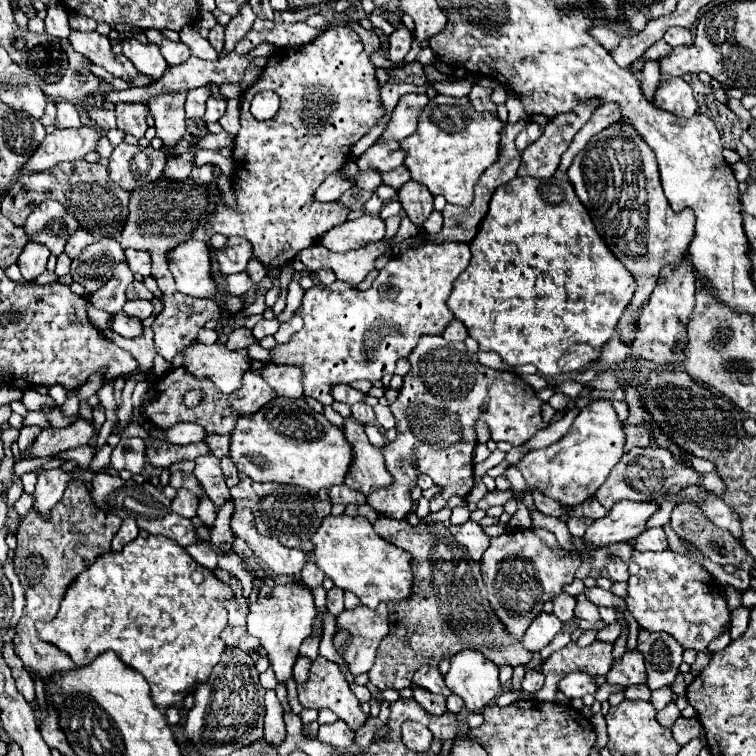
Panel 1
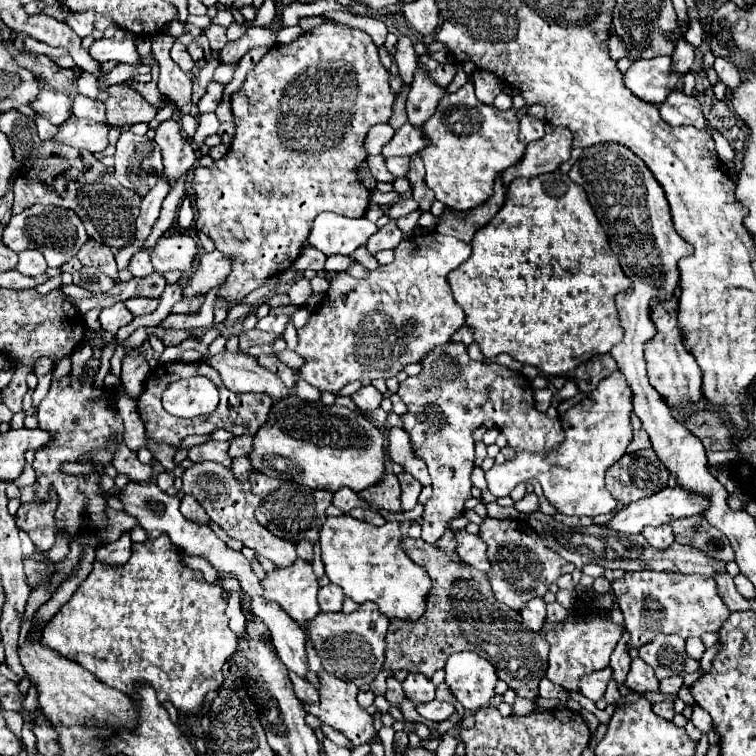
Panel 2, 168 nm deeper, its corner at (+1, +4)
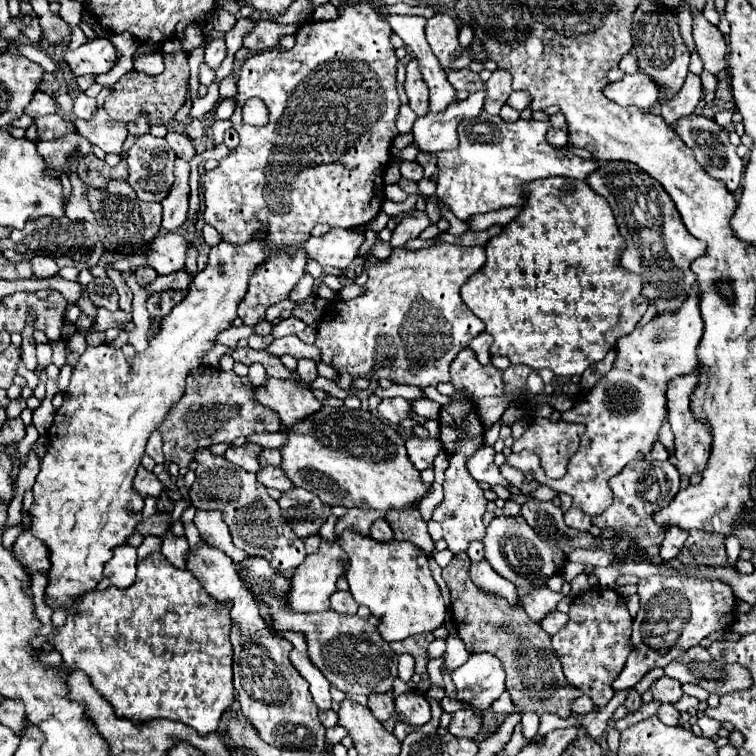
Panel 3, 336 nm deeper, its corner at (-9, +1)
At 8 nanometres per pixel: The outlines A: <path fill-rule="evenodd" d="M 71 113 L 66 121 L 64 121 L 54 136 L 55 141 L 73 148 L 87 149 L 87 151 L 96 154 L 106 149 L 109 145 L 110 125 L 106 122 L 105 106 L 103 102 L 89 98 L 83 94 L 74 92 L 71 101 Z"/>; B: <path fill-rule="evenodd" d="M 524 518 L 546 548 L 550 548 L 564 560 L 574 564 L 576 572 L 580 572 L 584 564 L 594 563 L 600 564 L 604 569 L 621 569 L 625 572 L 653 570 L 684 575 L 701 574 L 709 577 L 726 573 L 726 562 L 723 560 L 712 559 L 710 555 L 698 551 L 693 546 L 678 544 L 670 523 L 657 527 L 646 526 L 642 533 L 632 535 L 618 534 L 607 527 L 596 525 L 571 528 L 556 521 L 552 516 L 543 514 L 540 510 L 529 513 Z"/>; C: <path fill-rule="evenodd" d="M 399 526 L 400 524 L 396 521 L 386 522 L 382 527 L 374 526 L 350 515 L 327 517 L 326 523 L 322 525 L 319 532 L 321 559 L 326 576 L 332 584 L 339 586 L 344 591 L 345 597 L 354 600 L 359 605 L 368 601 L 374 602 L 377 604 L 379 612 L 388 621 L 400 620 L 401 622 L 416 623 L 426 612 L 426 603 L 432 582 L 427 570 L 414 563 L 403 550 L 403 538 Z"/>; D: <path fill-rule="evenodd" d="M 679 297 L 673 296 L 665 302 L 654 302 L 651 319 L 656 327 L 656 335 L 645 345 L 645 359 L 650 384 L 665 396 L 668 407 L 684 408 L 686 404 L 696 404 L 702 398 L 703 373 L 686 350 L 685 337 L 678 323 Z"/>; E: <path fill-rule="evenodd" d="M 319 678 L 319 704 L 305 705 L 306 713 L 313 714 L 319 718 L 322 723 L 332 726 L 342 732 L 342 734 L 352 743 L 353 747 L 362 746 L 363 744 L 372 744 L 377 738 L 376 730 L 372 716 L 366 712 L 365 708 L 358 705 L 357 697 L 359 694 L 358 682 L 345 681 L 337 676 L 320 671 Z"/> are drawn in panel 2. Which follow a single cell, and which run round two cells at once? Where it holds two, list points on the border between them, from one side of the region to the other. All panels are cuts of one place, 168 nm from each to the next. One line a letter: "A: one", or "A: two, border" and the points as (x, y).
A: two, border (72, 115), (89, 118), (105, 122)
B: two, border (640, 533), (648, 542), (659, 549), (666, 548), (675, 541)
C: one
D: one
E: one

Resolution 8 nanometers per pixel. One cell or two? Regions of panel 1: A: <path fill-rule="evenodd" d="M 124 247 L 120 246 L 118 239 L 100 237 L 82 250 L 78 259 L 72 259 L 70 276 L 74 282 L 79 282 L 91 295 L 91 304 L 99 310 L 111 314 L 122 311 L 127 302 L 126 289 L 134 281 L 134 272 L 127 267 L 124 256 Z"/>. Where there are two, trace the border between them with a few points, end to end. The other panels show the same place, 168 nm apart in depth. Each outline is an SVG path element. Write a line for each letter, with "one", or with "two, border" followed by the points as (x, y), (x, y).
A: two, border (124, 261), (122, 260), (113, 269), (109, 279), (90, 294)

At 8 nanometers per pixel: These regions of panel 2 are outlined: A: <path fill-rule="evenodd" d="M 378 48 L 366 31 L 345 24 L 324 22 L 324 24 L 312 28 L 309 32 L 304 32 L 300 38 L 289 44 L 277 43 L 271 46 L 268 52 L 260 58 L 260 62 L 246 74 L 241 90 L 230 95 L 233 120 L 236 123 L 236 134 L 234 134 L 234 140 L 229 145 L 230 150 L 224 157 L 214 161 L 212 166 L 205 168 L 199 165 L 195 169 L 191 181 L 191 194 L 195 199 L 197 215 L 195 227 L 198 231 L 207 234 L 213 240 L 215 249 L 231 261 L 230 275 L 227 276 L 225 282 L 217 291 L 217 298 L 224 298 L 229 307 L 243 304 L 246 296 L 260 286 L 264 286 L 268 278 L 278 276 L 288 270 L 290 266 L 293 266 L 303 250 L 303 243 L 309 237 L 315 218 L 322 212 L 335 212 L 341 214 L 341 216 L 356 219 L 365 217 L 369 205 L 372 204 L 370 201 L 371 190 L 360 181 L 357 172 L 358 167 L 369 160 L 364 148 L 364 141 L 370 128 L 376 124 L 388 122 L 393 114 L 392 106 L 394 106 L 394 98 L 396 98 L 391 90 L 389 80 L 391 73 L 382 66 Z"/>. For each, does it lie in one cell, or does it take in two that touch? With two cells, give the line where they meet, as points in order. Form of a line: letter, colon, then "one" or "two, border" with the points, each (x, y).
A: one

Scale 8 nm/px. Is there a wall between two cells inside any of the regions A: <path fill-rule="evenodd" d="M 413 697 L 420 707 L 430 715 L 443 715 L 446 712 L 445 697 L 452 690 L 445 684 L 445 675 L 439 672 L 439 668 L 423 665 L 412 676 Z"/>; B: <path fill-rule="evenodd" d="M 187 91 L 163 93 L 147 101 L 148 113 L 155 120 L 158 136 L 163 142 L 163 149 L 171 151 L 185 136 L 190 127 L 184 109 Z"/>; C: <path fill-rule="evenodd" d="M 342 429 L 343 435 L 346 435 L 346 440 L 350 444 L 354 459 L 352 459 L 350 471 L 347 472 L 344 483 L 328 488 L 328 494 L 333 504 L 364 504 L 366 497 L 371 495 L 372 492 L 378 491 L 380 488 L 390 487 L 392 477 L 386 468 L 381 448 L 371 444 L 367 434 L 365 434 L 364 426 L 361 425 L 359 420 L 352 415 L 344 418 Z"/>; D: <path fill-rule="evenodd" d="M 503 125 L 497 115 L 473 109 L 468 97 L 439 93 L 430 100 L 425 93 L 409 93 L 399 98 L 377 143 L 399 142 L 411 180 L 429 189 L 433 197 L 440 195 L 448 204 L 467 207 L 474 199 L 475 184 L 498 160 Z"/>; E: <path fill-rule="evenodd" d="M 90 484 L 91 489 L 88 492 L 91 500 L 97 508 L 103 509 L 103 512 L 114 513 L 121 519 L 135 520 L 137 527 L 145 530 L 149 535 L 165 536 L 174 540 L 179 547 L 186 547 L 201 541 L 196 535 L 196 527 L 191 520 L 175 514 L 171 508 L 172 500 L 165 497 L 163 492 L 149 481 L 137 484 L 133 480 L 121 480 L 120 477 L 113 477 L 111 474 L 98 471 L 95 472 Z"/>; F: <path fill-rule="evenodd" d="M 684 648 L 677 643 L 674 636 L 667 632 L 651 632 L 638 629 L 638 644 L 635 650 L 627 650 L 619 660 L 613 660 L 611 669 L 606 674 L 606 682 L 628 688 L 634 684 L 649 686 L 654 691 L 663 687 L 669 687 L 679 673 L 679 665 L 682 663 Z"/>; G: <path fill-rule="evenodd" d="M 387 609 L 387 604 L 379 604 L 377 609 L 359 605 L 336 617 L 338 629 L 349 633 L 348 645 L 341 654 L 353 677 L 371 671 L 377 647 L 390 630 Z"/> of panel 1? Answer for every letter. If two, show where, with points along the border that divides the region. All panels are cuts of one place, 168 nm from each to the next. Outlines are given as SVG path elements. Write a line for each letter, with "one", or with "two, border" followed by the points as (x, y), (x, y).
A: two, border (412, 683), (423, 687), (433, 694), (441, 694), (444, 697)
B: one
C: two, border (343, 483), (348, 487), (358, 490), (365, 497)
D: two, border (430, 100), (418, 115), (415, 131), (400, 143)
E: one
F: two, border (636, 648), (643, 656), (646, 682)
G: one

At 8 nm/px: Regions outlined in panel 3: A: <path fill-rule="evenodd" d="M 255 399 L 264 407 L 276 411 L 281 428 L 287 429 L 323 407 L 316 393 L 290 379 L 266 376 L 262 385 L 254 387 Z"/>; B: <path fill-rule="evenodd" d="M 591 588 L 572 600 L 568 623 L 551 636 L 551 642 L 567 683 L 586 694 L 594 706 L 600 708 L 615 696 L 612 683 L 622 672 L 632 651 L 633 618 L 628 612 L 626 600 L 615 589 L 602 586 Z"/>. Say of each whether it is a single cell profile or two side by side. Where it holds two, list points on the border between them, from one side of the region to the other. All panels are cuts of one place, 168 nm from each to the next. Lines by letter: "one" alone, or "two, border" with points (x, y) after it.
A: one
B: one

